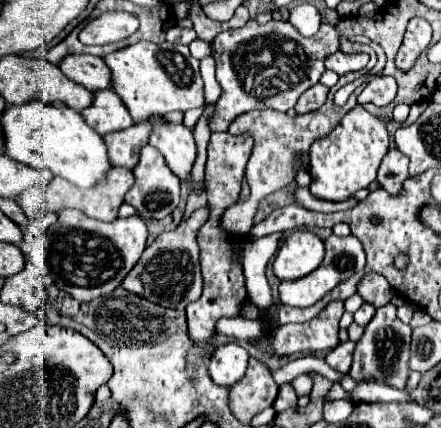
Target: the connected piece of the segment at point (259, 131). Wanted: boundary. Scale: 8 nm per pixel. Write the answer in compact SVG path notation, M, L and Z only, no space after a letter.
M339 80L337 86L329 89L327 100L325 104L319 110L311 112L311 114L305 114L305 116L289 116L289 114L283 114L283 112L273 112L273 110L255 110L251 114L243 114L239 116L233 124L231 124L231 134L233 136L241 136L241 134L249 134L253 136L253 150L251 150L251 158L247 162L247 168L245 168L245 180L251 188L251 198L247 202L239 202L235 204L233 208L227 210L227 214L223 216L223 228L225 230L231 230L235 234L245 234L249 232L249 228L253 226L253 216L257 212L257 206L261 202L261 198L265 198L267 194L275 192L275 190L281 190L283 186L295 182L295 174L297 174L297 168L295 168L295 154L301 154L301 160L307 162L309 158L309 148L311 144L319 138L321 130L317 126L313 126L313 120L315 124L323 124L323 136L327 136L337 124L339 120L355 106L355 94L351 94L349 102L345 106L335 106L333 103L333 96L339 88L343 86L343 82Z

